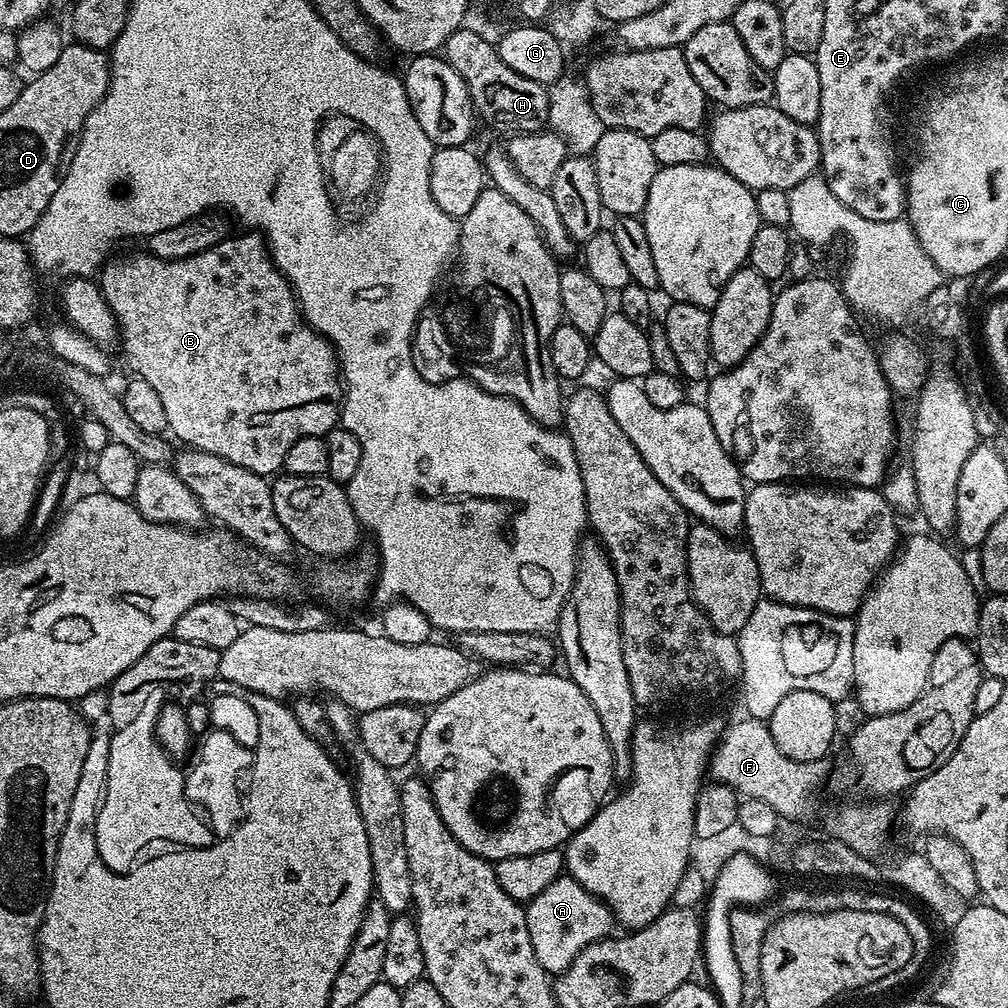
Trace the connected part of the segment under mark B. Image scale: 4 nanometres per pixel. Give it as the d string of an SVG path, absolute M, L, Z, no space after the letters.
M248 230L243 233L245 236L236 236L236 234L229 235L228 239L215 244L213 248L202 250L193 256L187 256L181 260L163 260L157 256L149 254L147 251L141 250L137 256L124 256L121 260L112 260L100 272L98 283L100 286L100 293L106 298L106 302L110 306L110 310L116 319L116 327L118 329L119 343L124 343L124 360L128 363L128 368L139 379L150 382L150 386L154 386L154 390L158 390L158 395L162 398L162 406L166 410L166 422L168 423L168 432L171 435L176 435L181 440L181 445L188 448L197 448L206 454L214 454L218 458L222 458L226 462L234 462L234 466L242 466L246 470L254 470L254 474L268 478L273 474L279 473L284 466L284 459L286 458L286 450L290 450L290 446L294 446L294 442L298 442L298 438L306 438L307 436L322 436L328 435L331 428L337 427L340 424L340 409L344 399L344 389L342 387L342 373L340 370L340 361L336 359L336 350L326 337L315 332L314 329L308 325L308 321L304 319L304 314L300 310L300 305L296 303L296 293L292 290L292 285L289 284L288 279L280 273L276 268L275 262L272 260L272 254L268 251L267 243L263 235L257 234L255 231Z

